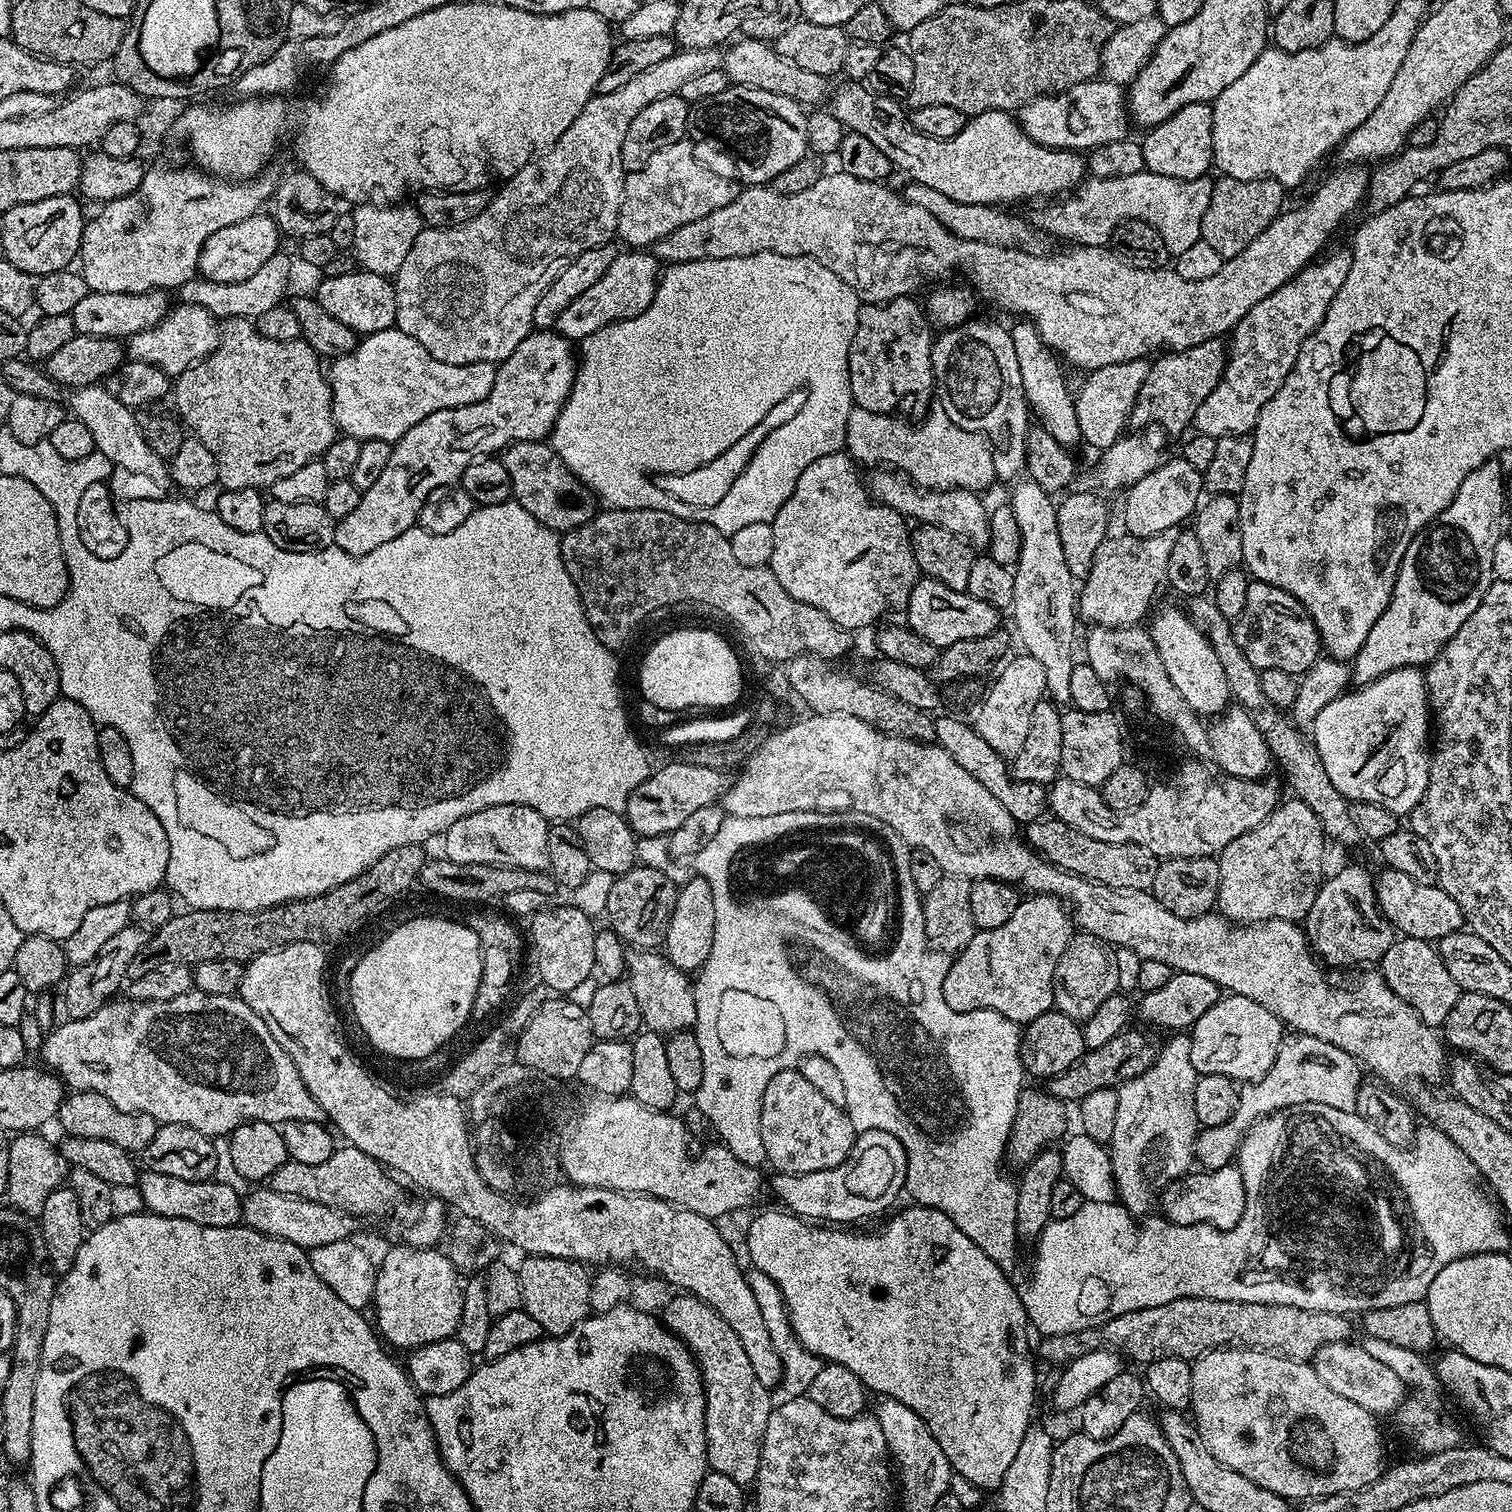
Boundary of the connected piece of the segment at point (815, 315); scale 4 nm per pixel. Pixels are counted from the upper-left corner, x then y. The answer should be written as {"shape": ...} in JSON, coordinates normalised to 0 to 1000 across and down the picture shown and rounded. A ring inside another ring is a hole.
{"shape":[[[502,167],[491,171],[470,171],[469,172],[442,175],[437,179],[437,187],[434,188],[433,197],[430,200],[430,202],[427,202],[427,205],[425,205],[425,208],[398,216],[396,218],[393,218],[393,221],[383,226],[381,253],[364,286],[366,300],[388,322],[391,323],[399,333],[400,331],[402,336],[440,337],[443,340],[450,341],[452,339],[446,331],[442,331],[438,325],[436,325],[436,323],[431,323],[427,320],[426,312],[450,312],[450,310],[458,310],[458,307],[463,307],[463,304],[471,304],[471,302],[474,302],[474,299],[476,299],[476,296],[479,296],[479,294],[484,294],[484,291],[487,291],[487,288],[489,288],[489,286],[492,286],[492,283],[497,282],[497,274],[503,276],[503,274],[507,274],[511,269],[517,266],[517,263],[520,263],[523,259],[526,257],[533,257],[533,266],[530,269],[529,275],[527,274],[523,280],[513,286],[513,288],[510,288],[509,294],[508,294],[509,295],[508,310],[500,310],[503,313],[500,312],[500,315],[499,315],[499,312],[497,312],[496,315],[493,315],[495,316],[493,320],[489,319],[488,323],[485,321],[487,328],[479,327],[476,333],[472,333],[472,331],[470,331],[470,328],[471,328],[470,325],[467,325],[467,329],[464,329],[464,310],[463,310],[463,312],[458,312],[458,315],[444,315],[444,317],[437,317],[437,320],[439,320],[439,323],[442,323],[442,325],[447,325],[447,328],[450,328],[450,331],[455,331],[455,333],[467,332],[468,338],[464,340],[464,344],[481,353],[485,351],[491,351],[491,348],[497,348],[498,345],[510,347],[511,343],[515,340],[515,337],[520,332],[520,329],[522,329],[522,327],[525,327],[528,316],[530,316],[530,311],[533,311],[533,308],[536,308],[536,306],[538,306],[538,303],[552,300],[558,296],[564,304],[569,308],[579,307],[577,308],[584,308],[585,310],[592,311],[593,313],[600,315],[606,322],[612,324],[640,323],[642,325],[648,327],[650,326],[650,323],[653,323],[655,320],[658,321],[659,316],[655,292],[651,289],[650,286],[636,284],[636,282],[634,282],[632,278],[624,273],[622,269],[616,269],[614,276],[609,280],[600,280],[599,278],[595,278],[595,274],[593,274],[573,272],[571,270],[565,269],[561,235],[563,224],[567,218],[567,208],[569,203],[570,199],[564,190],[560,189],[560,187],[557,187],[557,184],[554,184],[554,181],[552,181],[552,179],[546,179],[546,176],[544,176],[544,173],[536,172],[534,169],[518,169],[511,167]],[[498,319],[501,320],[501,323],[497,323]]]}

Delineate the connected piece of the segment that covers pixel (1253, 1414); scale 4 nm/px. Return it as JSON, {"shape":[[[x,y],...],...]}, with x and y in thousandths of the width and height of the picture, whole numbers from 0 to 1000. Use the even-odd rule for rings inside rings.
{"shape":[[[815,890],[804,892],[795,896],[788,903],[788,938],[791,942],[798,959],[803,962],[808,970],[819,972],[821,978],[827,978],[837,985],[849,989],[853,993],[865,992],[867,989],[885,988],[888,985],[901,985],[915,974],[915,950],[911,937],[906,933],[882,922],[868,905],[867,901],[852,899],[842,894]]]}

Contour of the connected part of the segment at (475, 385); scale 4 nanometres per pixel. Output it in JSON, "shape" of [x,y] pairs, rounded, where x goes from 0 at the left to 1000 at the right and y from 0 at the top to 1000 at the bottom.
{"shape":[[[261,216],[255,218],[244,220],[236,227],[235,231],[228,235],[222,236],[219,239],[220,246],[216,247],[216,251],[220,255],[220,273],[223,284],[227,288],[233,288],[237,292],[255,291],[261,292],[265,291],[279,276],[287,274],[290,271],[296,270],[305,270],[313,266],[319,266],[321,261],[327,255],[329,241],[321,239],[313,239],[313,241],[298,241],[298,239],[290,239],[274,224],[266,221],[266,218]]]}

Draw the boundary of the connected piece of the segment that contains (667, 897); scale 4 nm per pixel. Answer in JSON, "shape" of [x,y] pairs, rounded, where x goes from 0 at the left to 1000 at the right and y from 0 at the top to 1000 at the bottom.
{"shape":[[[419,573],[416,577],[411,577],[407,580],[403,586],[403,596],[401,597],[400,604],[401,613],[411,620],[413,625],[421,628],[434,628],[438,625],[439,619],[441,618],[441,612],[446,604],[448,585],[441,579],[439,574],[427,574]]]}

